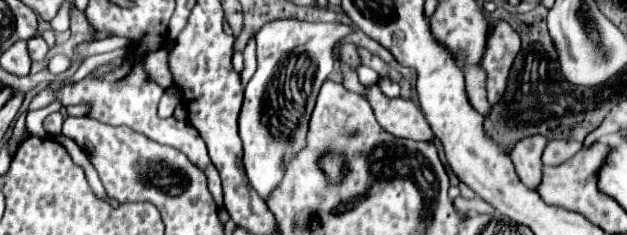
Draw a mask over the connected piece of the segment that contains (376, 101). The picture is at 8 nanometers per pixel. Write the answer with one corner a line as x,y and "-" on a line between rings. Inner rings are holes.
377,84
369,86
365,96
379,120
379,124
399,138
411,140
433,140
431,126
427,124
419,106
403,98
387,98

